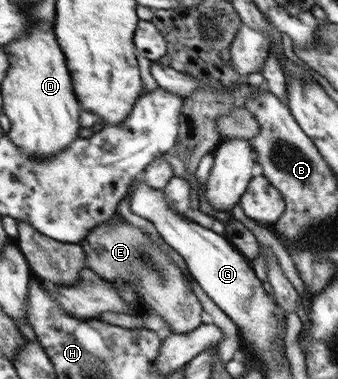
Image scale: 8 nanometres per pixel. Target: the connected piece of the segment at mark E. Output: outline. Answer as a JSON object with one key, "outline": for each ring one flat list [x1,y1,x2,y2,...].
{"outline":[[112,219,104,221,93,228,88,236,79,245,85,249,85,266,92,269,107,282,123,281,138,293,147,304,155,310,156,315,162,317,172,333,187,333,197,330,201,326,202,305,193,293,193,287,189,277,181,271,181,267,175,265,172,259,162,253,161,249,151,242,139,228,133,226,125,219,118,224,110,224]]}

